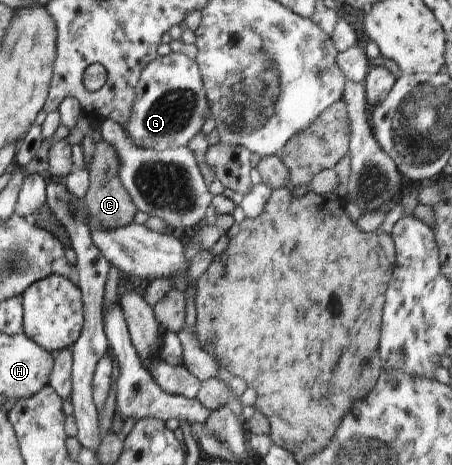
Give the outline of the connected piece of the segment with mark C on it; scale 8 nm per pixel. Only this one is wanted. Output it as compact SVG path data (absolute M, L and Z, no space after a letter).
M104 139L97 142L87 169L89 172L89 189L81 198L89 222L97 229L115 229L128 226L133 222L134 215L138 211L118 178L118 169L119 160L116 149Z

